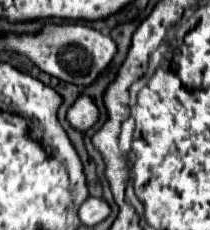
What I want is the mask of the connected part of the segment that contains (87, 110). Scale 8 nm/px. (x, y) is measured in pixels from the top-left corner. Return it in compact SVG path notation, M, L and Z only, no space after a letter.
M82 94L68 110L68 122L80 132L86 132L88 128L92 128L98 122L98 118L100 118L100 110L88 94Z

